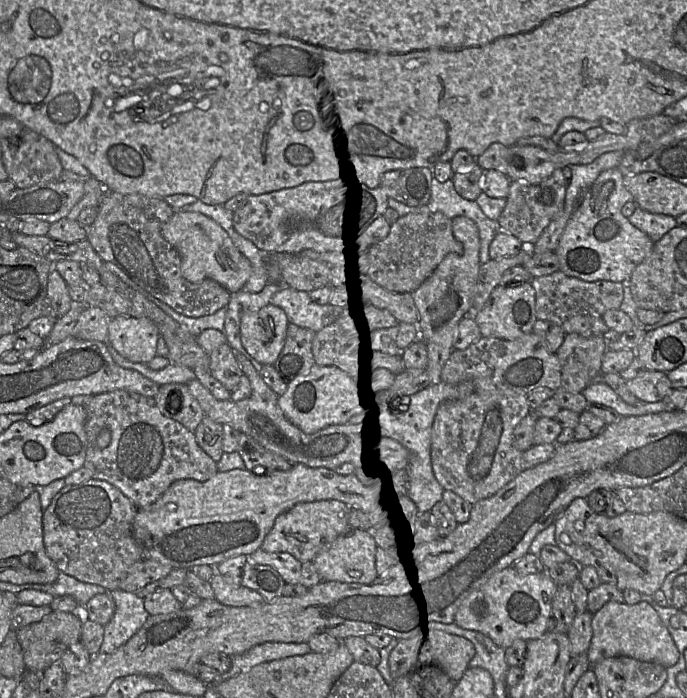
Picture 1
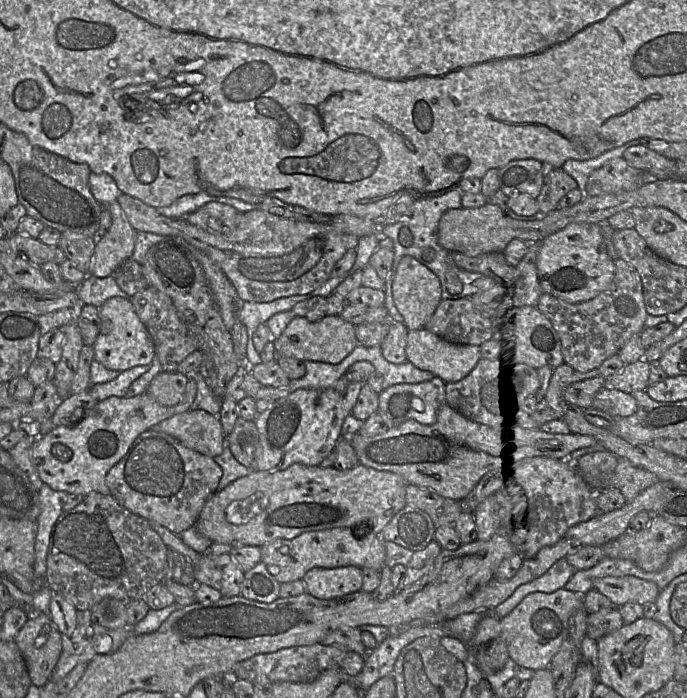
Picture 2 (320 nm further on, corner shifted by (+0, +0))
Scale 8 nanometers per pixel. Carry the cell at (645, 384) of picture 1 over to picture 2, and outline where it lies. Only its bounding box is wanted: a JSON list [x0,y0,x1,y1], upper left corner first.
[592,388,637,419]

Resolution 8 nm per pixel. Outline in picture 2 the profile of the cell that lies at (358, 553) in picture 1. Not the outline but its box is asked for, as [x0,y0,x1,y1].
[303,566,363,599]

